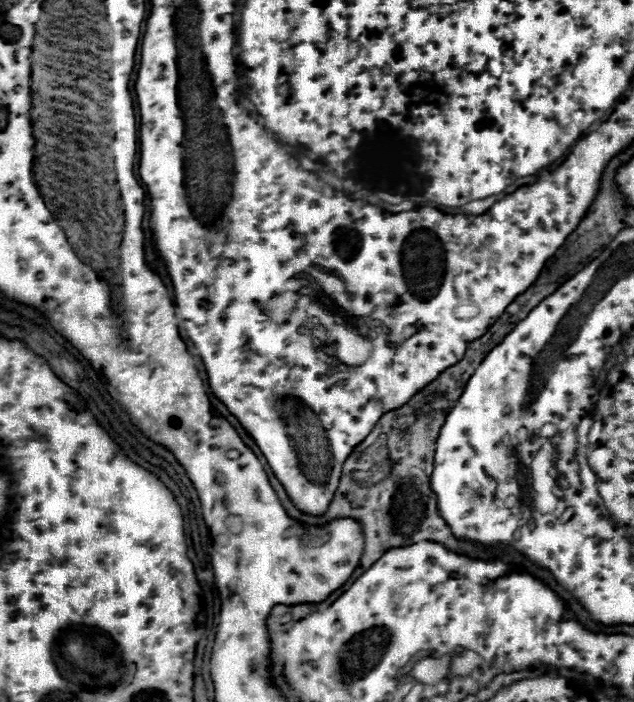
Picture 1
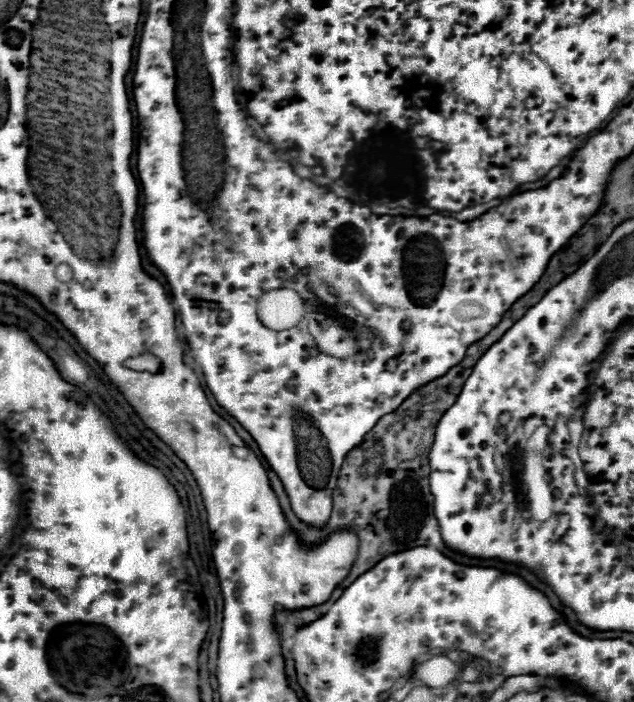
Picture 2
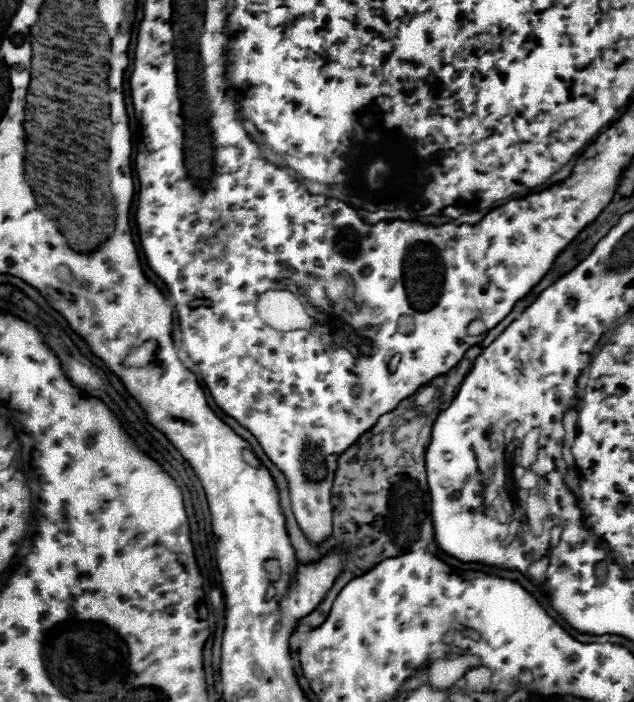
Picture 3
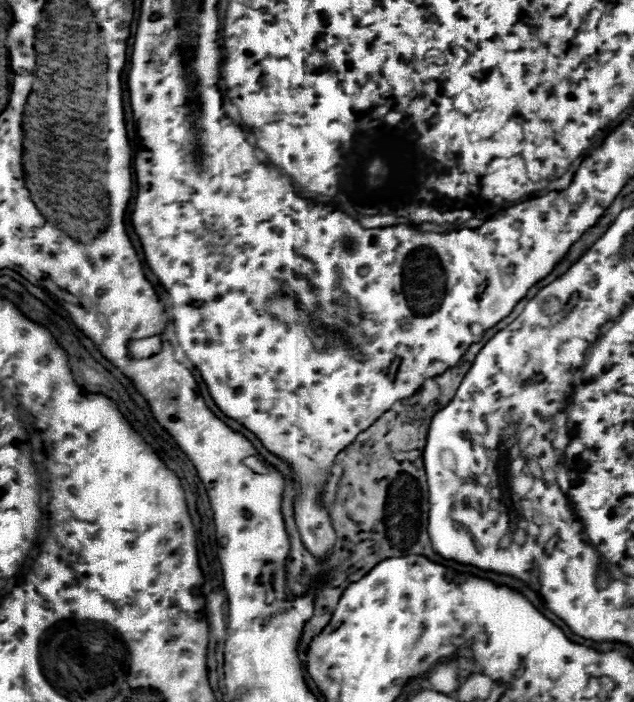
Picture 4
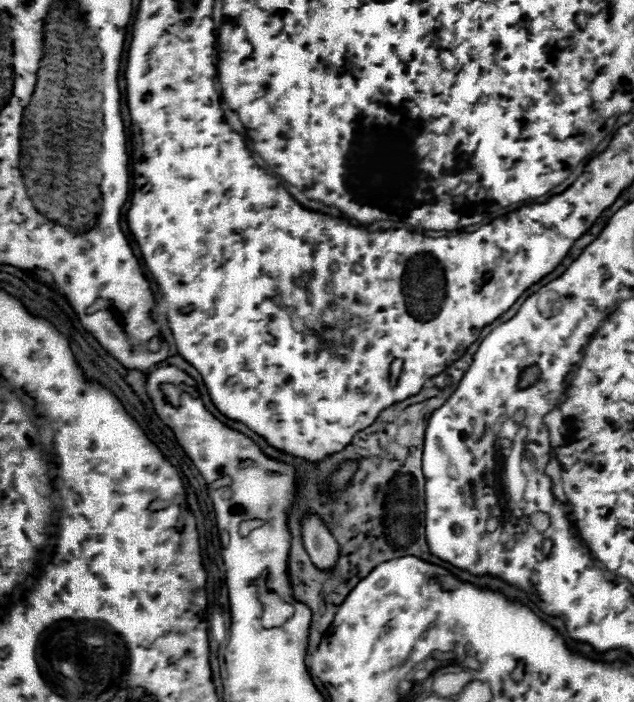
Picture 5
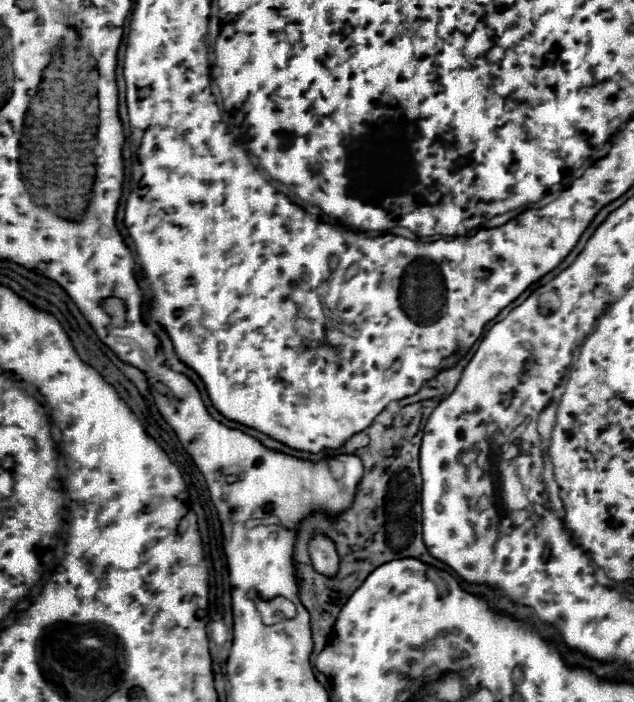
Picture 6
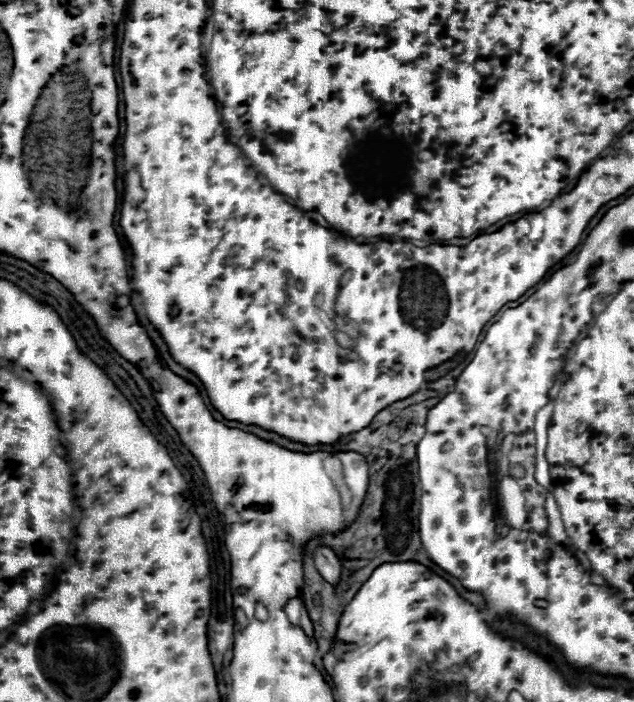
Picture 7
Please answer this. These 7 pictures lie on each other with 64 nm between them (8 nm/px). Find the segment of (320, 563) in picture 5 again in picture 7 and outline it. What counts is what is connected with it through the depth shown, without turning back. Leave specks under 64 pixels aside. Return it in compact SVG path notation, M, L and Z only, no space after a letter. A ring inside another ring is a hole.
M318 548L314 554L314 564L316 564L318 572L322 572L322 578L326 582L330 582L332 586L336 586L340 582L342 564L340 564L338 556L334 556L334 552L330 552L330 548Z

